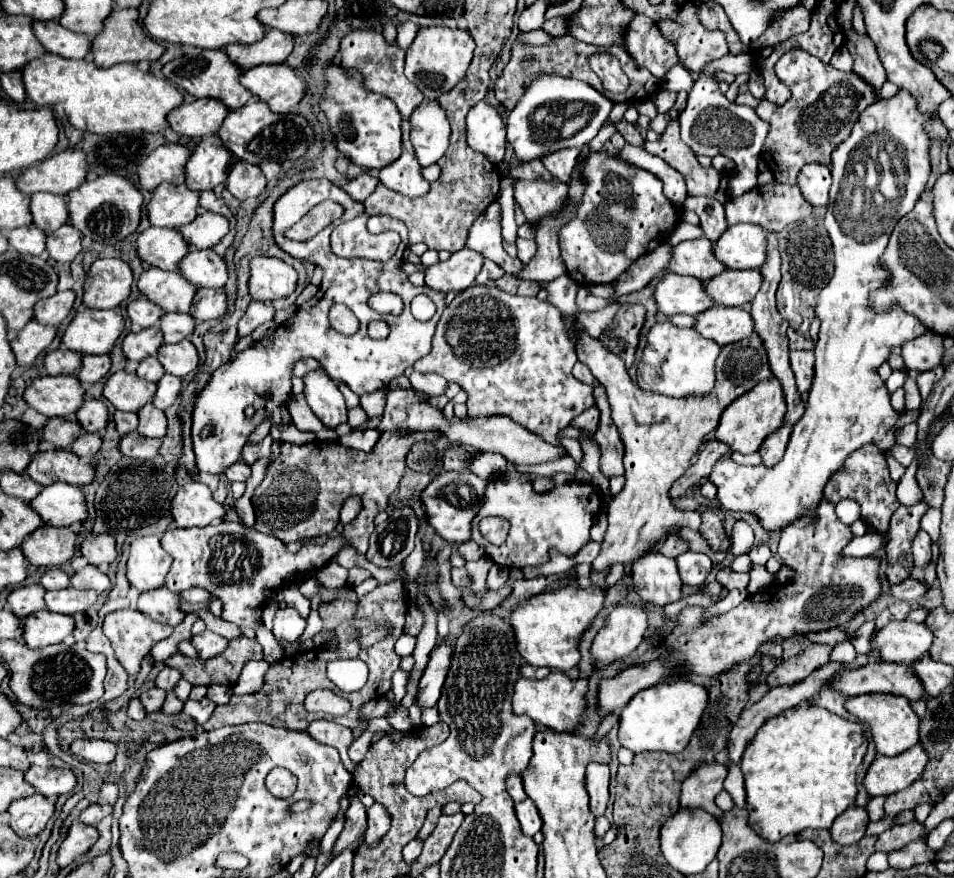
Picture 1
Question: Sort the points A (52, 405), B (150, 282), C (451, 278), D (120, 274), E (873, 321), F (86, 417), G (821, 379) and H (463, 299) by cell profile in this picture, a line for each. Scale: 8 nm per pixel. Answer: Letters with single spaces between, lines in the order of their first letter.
A
B
C
D
E G
F
H

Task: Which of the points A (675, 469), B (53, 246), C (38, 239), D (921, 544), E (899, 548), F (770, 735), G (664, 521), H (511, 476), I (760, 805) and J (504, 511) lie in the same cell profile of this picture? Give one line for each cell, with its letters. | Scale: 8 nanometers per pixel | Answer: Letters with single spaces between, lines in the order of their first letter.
A G
B
C
D
E
F I
H J

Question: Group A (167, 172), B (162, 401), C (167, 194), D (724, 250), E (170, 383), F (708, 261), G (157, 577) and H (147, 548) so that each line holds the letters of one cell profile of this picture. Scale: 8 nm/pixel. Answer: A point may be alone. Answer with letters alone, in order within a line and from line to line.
A
B E
C
D
F
G H

